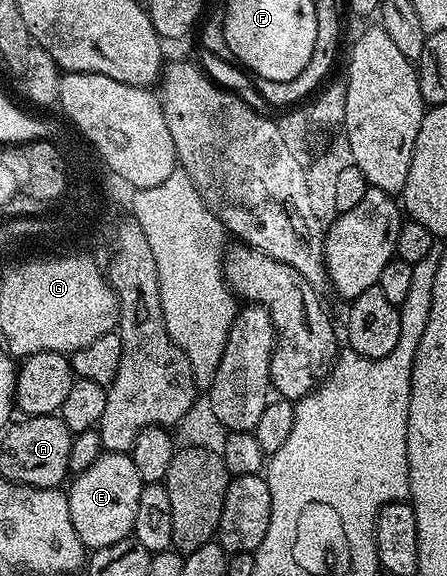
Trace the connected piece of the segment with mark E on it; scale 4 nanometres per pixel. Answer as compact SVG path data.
M103 452L91 466L84 468L84 472L73 475L66 496L68 512L72 512L72 528L76 528L76 536L80 536L87 551L108 548L108 544L116 544L133 535L143 485L129 453Z

